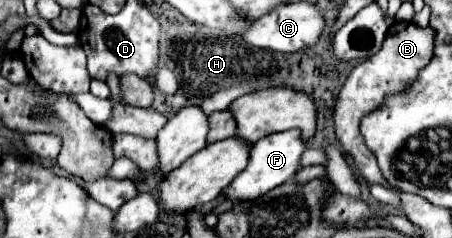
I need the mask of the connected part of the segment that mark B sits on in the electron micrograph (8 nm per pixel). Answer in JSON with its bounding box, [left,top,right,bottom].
[333,22,435,186]

